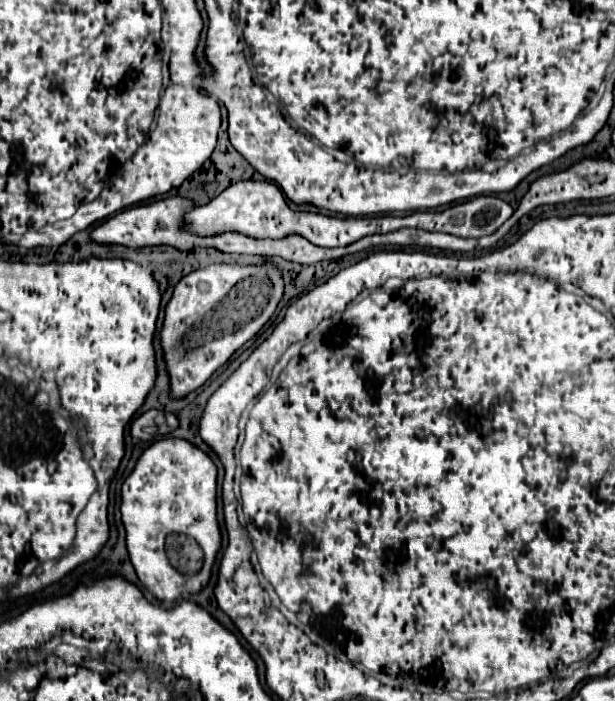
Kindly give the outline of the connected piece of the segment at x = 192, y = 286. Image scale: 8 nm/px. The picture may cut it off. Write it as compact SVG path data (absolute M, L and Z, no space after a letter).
M213 264L183 276L165 306L161 350L167 364L171 398L185 398L201 388L235 350L253 338L273 316L283 296L283 278L277 266Z

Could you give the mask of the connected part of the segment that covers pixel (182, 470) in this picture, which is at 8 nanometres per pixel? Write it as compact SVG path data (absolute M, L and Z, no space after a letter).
M161 438L153 442L141 454L141 458L137 460L137 466L133 468L129 478L123 482L121 520L123 520L125 536L127 536L127 552L141 584L145 584L155 598L173 602L181 596L199 592L209 582L211 566L221 548L215 496L217 496L217 466L203 450L179 438Z

